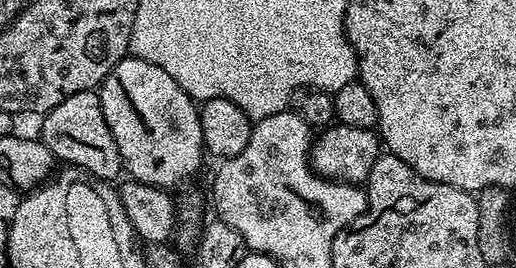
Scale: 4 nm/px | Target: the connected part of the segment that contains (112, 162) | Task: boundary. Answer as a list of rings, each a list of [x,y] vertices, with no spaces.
[[[90,91],[76,93],[71,99],[63,99],[50,113],[40,118],[41,133],[39,140],[43,142],[58,162],[69,167],[85,170],[93,177],[110,183],[123,173],[119,147],[115,147],[115,135],[111,135],[111,127],[107,127],[107,119],[103,119],[100,92]]]

